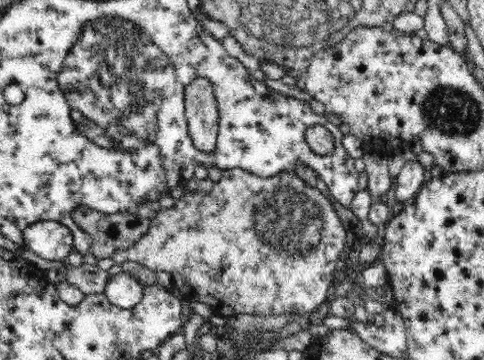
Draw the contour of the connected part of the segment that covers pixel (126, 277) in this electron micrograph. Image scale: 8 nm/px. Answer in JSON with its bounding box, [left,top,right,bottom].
[104,271,144,308]

